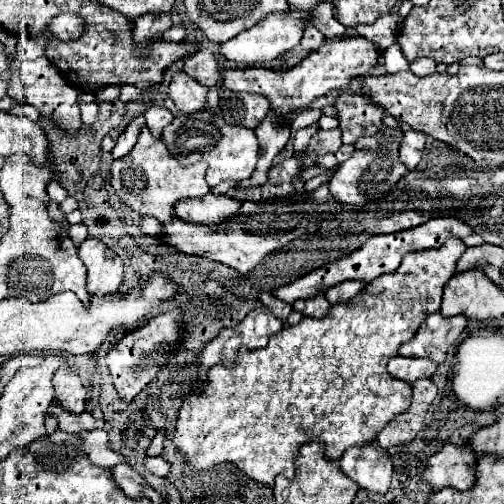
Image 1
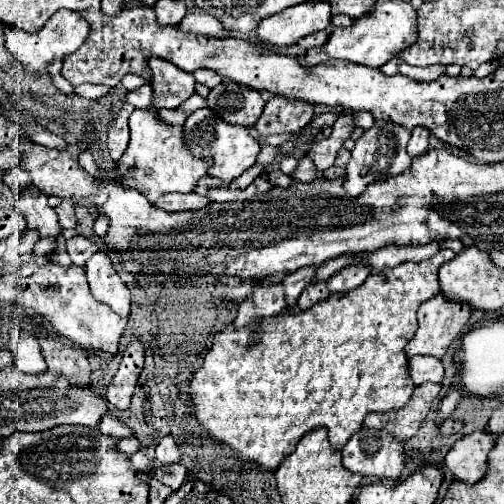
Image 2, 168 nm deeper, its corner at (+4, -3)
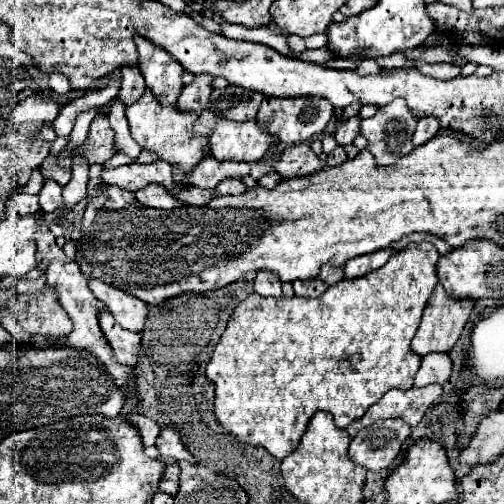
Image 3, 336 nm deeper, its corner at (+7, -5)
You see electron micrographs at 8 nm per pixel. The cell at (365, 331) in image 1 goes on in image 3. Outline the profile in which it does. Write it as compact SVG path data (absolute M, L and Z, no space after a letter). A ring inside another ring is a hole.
M430 242L410 244L404 250L394 252L392 258L382 268L372 270L370 274L364 274L364 276L354 278L354 280L342 280L338 284L332 284L318 298L298 298L298 296L284 298L282 296L282 298L276 300L276 298L264 298L260 294L250 294L246 300L242 300L236 306L236 310L234 310L234 314L232 314L228 326L226 326L226 332L222 334L222 338L220 338L220 342L218 342L214 354L212 354L212 360L206 366L206 376L210 380L214 380L214 384L216 384L216 402L214 402L214 406L216 406L216 418L220 420L220 424L228 432L232 432L238 440L242 440L246 444L252 444L252 446L262 446L272 456L282 460L282 458L286 458L286 454L290 454L298 446L298 442L300 442L300 438L302 438L302 434L306 430L306 424L308 424L308 420L312 418L312 414L316 410L332 412L336 426L346 428L352 420L358 420L372 404L376 404L388 390L392 390L392 388L402 388L402 390L412 388L414 386L414 374L420 368L422 356L416 356L412 352L410 340L414 338L414 334L418 330L418 318L422 316L424 306L426 306L434 286L438 284L438 276L436 276L436 260L438 258L440 258L440 254L436 252L436 248Z

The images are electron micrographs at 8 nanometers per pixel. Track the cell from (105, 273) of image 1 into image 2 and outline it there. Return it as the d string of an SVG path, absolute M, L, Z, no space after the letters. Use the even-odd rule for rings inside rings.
M95 252L85 264L85 272L93 298L107 304L115 314L127 318L131 306L131 292L115 272L109 256L103 252Z

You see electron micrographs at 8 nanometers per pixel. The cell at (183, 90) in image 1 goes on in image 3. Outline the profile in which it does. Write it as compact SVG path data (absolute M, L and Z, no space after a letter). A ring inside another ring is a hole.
M136 34L136 48L138 48L138 66L148 84L148 88L156 94L162 106L172 106L178 100L182 90L182 72L184 68L172 54L160 50L154 42L140 38Z

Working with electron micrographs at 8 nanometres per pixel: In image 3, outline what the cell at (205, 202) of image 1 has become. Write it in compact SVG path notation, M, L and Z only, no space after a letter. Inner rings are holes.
M148 184L146 188L140 188L134 192L136 200L142 206L152 206L152 208L164 208L164 210L172 210L176 206L180 206L180 202L168 194L168 190L160 184Z

